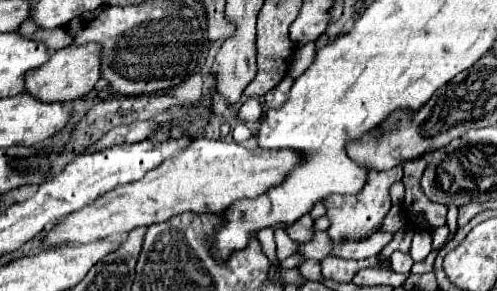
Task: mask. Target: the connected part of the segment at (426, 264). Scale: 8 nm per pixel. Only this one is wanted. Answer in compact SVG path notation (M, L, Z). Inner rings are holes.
M432 250L424 261L416 262L411 268L412 274L423 274L433 270L435 258L440 250Z

